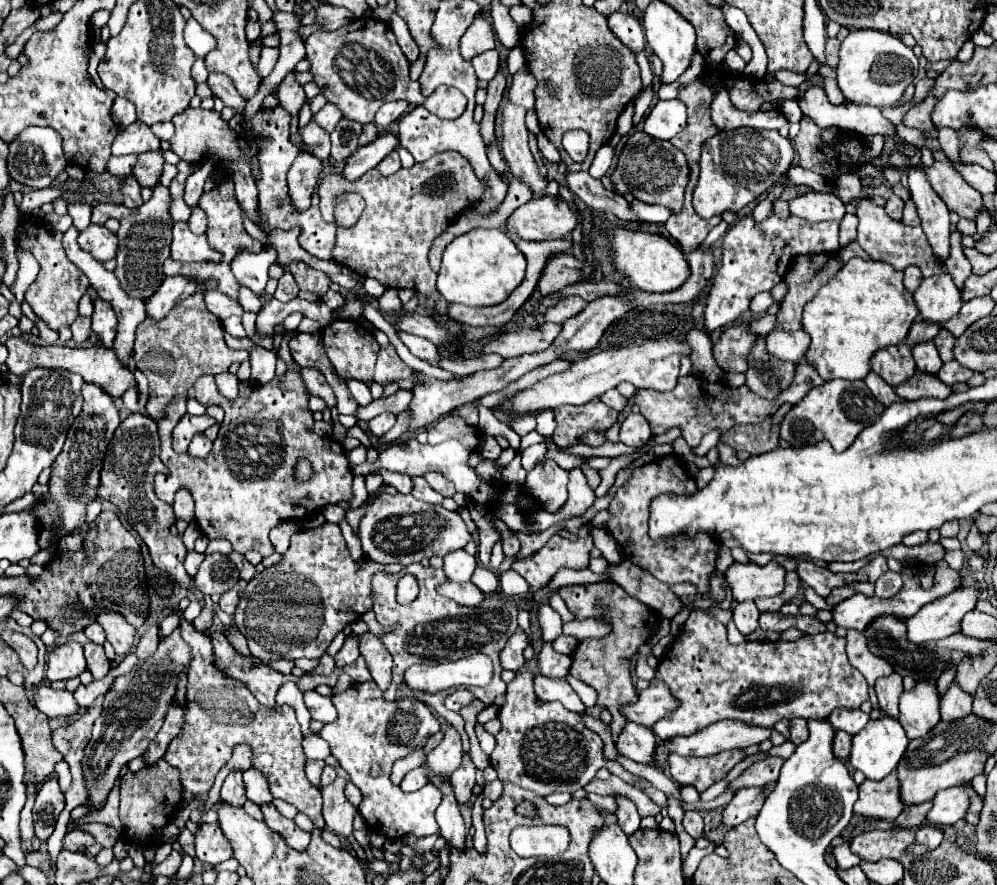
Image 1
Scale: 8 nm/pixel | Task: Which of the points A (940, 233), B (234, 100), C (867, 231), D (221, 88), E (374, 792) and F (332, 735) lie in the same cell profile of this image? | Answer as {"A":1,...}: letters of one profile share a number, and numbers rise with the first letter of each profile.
{"A":1,"B":2,"C":3,"D":2,"E":4,"F":4}

